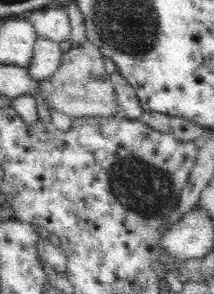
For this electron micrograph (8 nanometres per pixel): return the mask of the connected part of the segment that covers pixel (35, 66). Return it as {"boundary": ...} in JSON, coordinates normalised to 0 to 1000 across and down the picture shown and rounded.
{"boundary":[[[178,122],[159,153],[159,177],[121,228],[145,269],[168,279],[238,262],[280,224],[290,170],[276,146],[210,126]]]}

